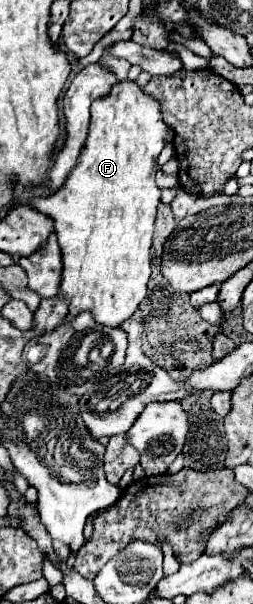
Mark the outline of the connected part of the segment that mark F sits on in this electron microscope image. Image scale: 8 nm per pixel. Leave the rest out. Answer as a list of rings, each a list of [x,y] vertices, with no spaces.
[[[123,81],[123,83],[117,83],[111,91],[111,95],[107,95],[107,99],[97,99],[93,105],[91,105],[91,125],[89,125],[89,137],[85,141],[85,147],[81,151],[81,157],[79,157],[79,163],[77,167],[71,171],[69,179],[67,179],[58,191],[53,195],[47,197],[33,197],[29,201],[29,207],[37,209],[39,213],[45,213],[49,217],[53,218],[55,231],[59,245],[61,245],[61,253],[63,253],[63,283],[59,287],[59,297],[65,297],[69,299],[69,317],[75,317],[79,311],[91,311],[95,315],[95,321],[101,323],[101,325],[107,325],[107,327],[119,327],[127,315],[135,313],[135,309],[139,307],[139,303],[145,299],[145,293],[147,293],[147,281],[149,281],[149,275],[151,275],[151,255],[149,255],[149,249],[151,249],[151,239],[153,239],[153,223],[155,223],[157,215],[157,205],[159,205],[159,187],[155,185],[155,173],[157,173],[157,157],[159,153],[163,151],[165,147],[165,137],[167,133],[167,125],[163,123],[163,117],[161,117],[161,109],[159,109],[159,101],[157,99],[151,99],[149,95],[143,93],[143,89],[139,89],[133,81]]]

